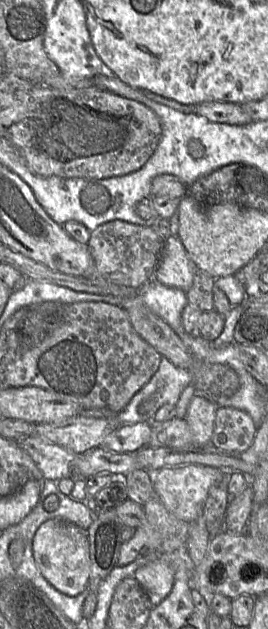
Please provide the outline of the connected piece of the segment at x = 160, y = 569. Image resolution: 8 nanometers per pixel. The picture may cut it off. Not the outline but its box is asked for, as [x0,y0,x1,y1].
[134,560,175,606]

